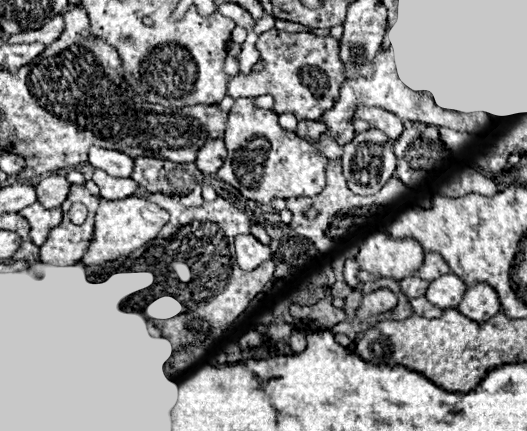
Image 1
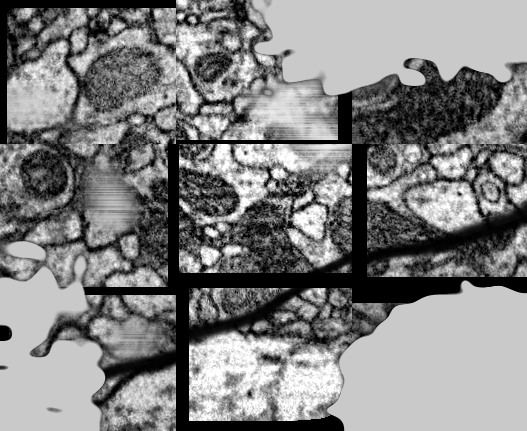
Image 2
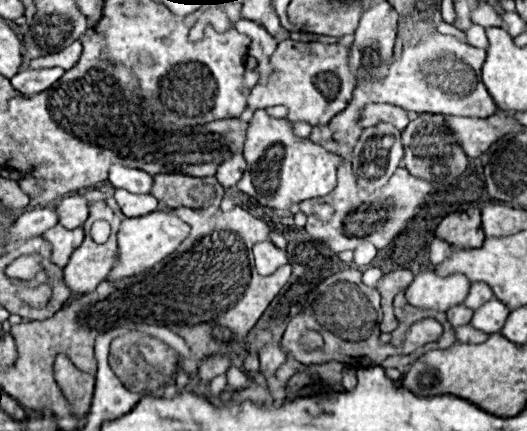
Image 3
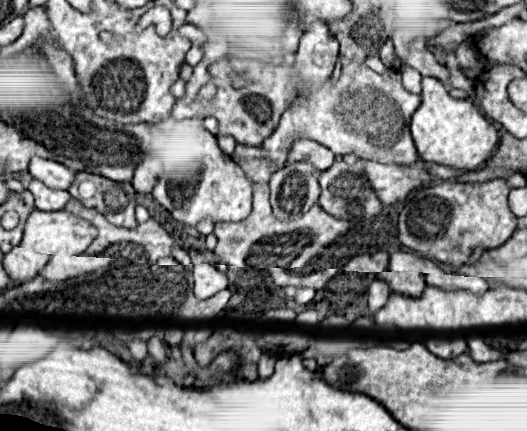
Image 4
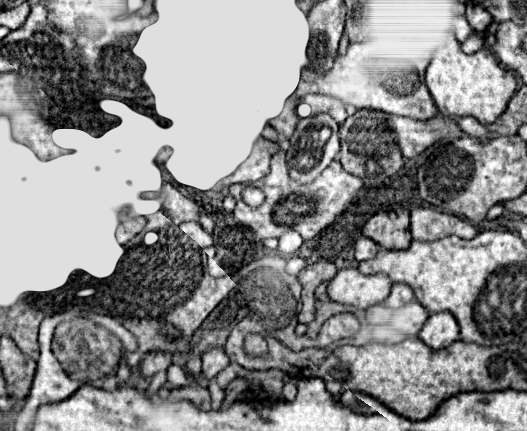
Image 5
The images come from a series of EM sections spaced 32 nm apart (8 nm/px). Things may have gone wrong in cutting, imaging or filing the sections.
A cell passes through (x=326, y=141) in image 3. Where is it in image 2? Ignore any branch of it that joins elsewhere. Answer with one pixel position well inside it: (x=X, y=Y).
(x=221, y=109)

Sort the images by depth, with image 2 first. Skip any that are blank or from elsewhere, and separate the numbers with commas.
2, 4, 1, 3, 5

